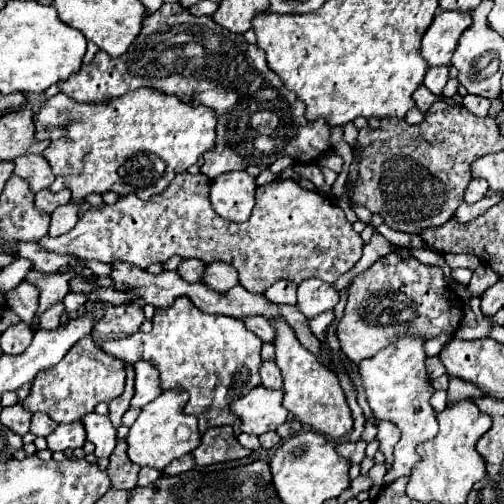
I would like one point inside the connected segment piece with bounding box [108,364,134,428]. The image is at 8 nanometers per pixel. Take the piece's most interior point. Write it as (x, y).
(118, 406)

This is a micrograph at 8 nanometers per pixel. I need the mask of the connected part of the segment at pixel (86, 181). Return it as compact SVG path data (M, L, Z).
M140 88L128 92L108 104L80 104L66 94L52 96L46 106L56 108L56 122L42 122L36 118L36 138L48 138L50 146L44 150L44 156L56 176L50 192L68 188L72 192L72 202L80 204L88 194L116 192L118 196L136 194L142 200L148 200L154 194L160 194L174 180L174 172L182 174L188 166L196 164L198 156L214 148L216 140L216 112L210 112L206 106L192 108L190 102L182 102L176 96L166 96L152 92L150 88Z

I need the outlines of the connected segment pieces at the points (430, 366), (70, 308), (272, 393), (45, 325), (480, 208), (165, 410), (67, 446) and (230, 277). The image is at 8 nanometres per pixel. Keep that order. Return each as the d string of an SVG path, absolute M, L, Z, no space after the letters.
M434 356L434 358L426 358L426 370L428 370L428 376L434 380L438 376L444 374L444 366L440 364L440 360Z
M70 291L62 300L66 312L76 312L78 308L85 304L86 298L82 294L76 294Z
M260 384L234 400L230 408L242 420L242 432L260 436L284 424L288 412L282 406L282 396L282 388L266 388Z
M58 302L56 306L52 306L50 310L46 310L42 316L40 316L40 328L42 330L52 330L52 328L58 328L60 326L60 312L64 312L64 306L62 302Z
M494 194L494 196L486 196L486 198L482 198L482 200L476 202L476 204L460 204L460 208L456 210L454 216L456 216L458 222L466 224L466 222L476 220L478 216L482 216L490 206L498 204L500 198L502 198L502 194Z
M184 388L166 390L152 402L148 402L136 422L130 426L126 444L128 444L128 458L132 464L150 466L156 470L164 470L172 460L192 452L200 444L200 432L196 416L184 414L184 406L188 402L188 392Z
M80 422L58 424L58 428L46 438L46 442L48 442L48 448L52 452L74 450L74 448L82 448L82 444L86 442L86 432L84 432L84 426Z
M212 262L208 264L208 272L204 278L204 284L216 292L228 292L230 288L238 286L238 272L232 264L226 262Z

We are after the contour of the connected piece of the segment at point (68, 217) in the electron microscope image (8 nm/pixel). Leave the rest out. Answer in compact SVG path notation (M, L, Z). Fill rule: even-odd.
M70 202L66 206L56 208L50 214L50 230L48 230L48 236L60 236L60 234L72 230L76 226L76 220L78 220L78 206L76 204Z

